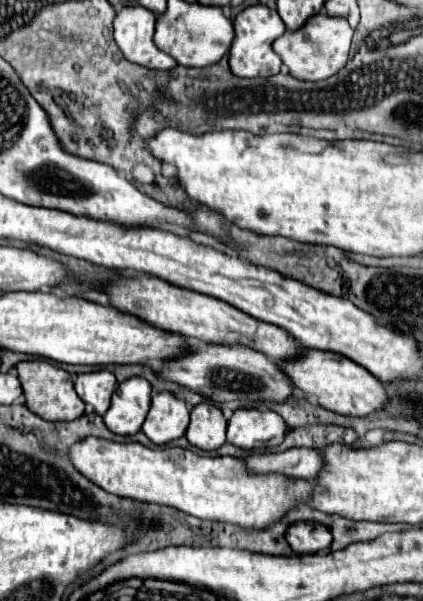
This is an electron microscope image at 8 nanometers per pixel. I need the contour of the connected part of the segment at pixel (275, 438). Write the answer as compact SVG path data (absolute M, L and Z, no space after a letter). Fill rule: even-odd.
M238 409L228 421L228 443L240 449L276 447L284 441L286 423L274 411Z

